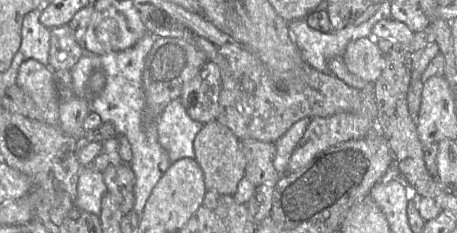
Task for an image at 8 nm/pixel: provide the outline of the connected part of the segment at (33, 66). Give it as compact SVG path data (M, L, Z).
M27 59L21 64L16 85L39 107L46 107L50 102L59 100L54 72L35 59Z

